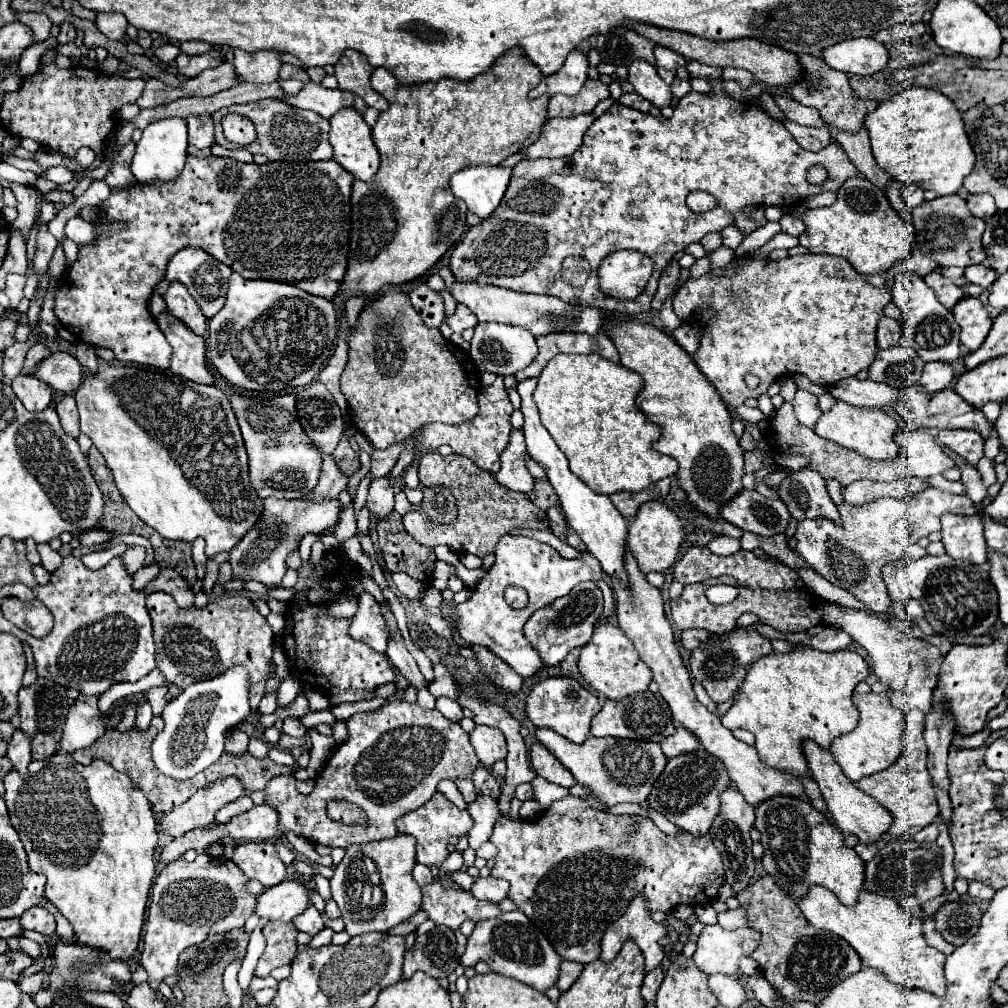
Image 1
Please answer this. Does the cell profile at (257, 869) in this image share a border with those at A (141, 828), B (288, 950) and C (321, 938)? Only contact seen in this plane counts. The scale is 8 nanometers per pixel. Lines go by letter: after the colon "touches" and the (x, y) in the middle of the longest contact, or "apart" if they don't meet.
A: apart
B: apart
C: apart

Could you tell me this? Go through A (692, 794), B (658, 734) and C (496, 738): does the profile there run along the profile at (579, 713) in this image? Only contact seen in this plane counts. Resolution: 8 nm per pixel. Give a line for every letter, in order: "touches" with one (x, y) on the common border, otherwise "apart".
A: apart
B: touches (591, 720)
C: apart

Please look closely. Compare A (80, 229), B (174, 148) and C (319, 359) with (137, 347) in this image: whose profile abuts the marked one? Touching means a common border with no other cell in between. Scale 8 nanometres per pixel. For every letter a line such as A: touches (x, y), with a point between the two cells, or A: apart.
A: touches (94, 242)
B: touches (170, 181)
C: touches (282, 282)

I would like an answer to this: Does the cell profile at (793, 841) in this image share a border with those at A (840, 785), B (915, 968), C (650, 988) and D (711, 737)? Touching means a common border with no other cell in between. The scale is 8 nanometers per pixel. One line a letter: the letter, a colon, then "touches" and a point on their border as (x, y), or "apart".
A: touches (839, 829)
B: touches (835, 894)
C: apart
D: touches (783, 795)

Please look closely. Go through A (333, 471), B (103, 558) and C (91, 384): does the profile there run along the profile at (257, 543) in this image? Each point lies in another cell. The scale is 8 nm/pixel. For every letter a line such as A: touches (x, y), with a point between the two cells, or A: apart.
A: touches (321, 496)
B: apart
C: touches (251, 528)

